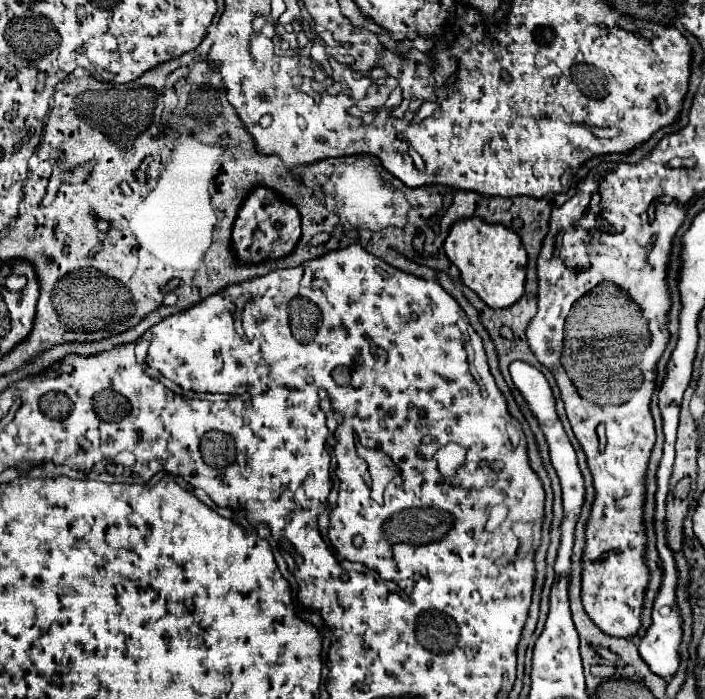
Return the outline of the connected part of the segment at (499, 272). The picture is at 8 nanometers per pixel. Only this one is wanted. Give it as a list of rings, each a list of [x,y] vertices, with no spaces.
[[[479,218],[459,220],[453,224],[445,240],[445,252],[459,268],[463,284],[471,288],[489,308],[509,308],[523,296],[527,252],[513,230],[505,230],[505,226],[499,224],[487,224]]]

